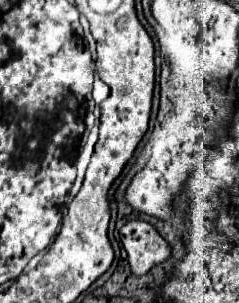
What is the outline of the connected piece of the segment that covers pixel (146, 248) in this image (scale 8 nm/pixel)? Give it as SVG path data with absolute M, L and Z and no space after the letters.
M142 220L124 224L120 228L120 240L128 252L128 262L136 276L146 274L172 254L170 244L158 234L158 230Z

